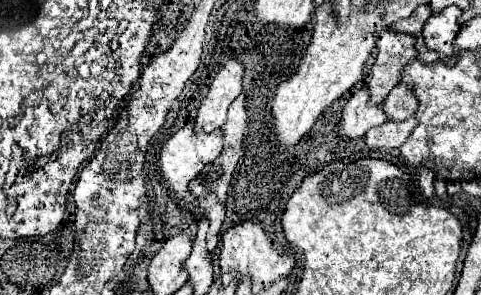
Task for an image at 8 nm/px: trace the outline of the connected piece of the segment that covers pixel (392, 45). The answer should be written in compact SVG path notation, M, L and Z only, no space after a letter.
M386 29L380 33L376 41L376 59L366 83L370 91L370 105L384 101L384 97L398 85L402 67L416 55L418 51L414 49L414 37L394 35Z

